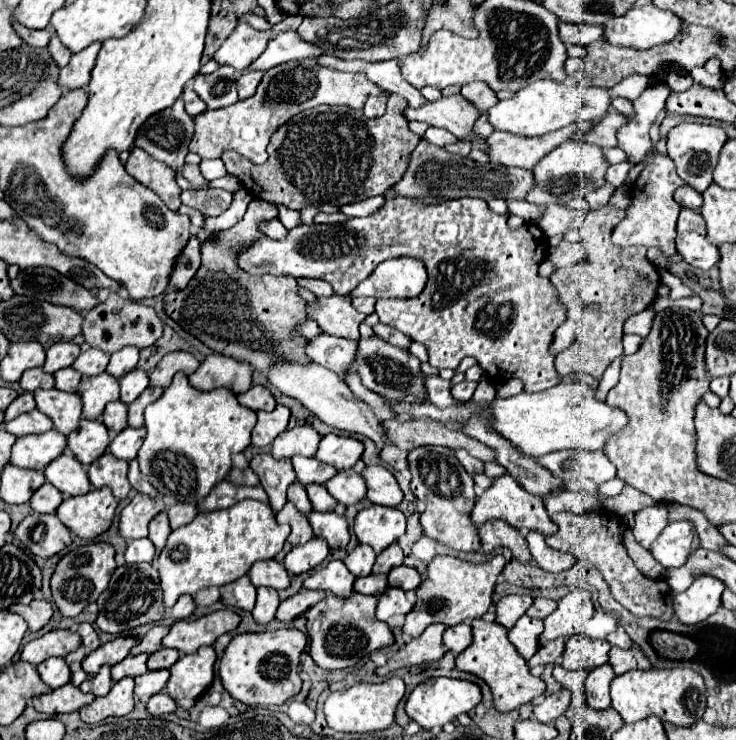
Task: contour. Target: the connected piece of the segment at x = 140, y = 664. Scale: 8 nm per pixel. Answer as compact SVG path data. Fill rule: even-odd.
M140 653L136 657L128 655L124 661L116 663L112 667L112 681L120 681L124 677L138 677L138 675L144 675L148 669L146 669L146 659L148 655Z

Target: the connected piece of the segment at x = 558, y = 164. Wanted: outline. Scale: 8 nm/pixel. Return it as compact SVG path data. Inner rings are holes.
M572 139L556 147L552 153L548 153L534 169L536 177L536 187L528 193L526 201L542 205L542 203L562 203L566 205L568 201L576 197L586 197L588 193L600 189L604 185L604 173L608 171L608 161L602 153L600 147L588 145L584 141Z

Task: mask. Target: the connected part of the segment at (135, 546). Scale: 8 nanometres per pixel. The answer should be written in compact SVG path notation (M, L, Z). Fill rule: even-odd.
M148 537L144 539L134 539L128 543L128 549L126 549L126 563L142 563L142 561L148 561L152 563L156 555L156 547L152 545L152 541Z

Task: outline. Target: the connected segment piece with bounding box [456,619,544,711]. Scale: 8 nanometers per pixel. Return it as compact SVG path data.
M474 619L472 621L472 643L468 649L464 649L456 657L456 667L460 671L474 673L482 677L494 693L494 705L498 711L512 711L518 709L524 703L534 701L538 695L544 693L544 681L530 675L528 663L520 657L516 647L508 641L508 629L500 625L498 621L484 621L484 619Z

